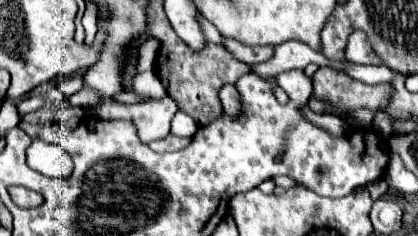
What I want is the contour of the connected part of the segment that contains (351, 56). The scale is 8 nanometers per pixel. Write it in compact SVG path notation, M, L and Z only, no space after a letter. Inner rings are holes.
M354 31L346 47L346 59L360 65L380 65L382 61L372 53L372 47L363 31Z

